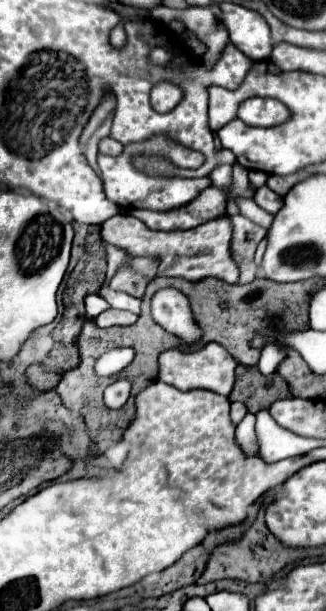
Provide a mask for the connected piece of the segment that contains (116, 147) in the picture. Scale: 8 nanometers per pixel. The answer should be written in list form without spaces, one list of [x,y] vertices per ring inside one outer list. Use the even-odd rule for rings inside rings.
[[[106,138],[100,142],[100,152],[108,154],[108,156],[118,156],[118,154],[122,154],[122,144],[112,138]]]

